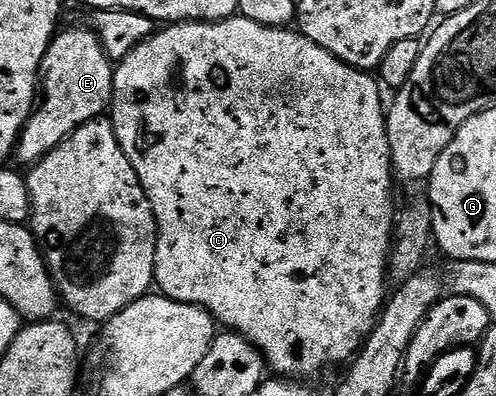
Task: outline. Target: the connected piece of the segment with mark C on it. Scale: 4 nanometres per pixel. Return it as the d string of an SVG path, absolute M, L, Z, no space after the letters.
M240 16L223 22L166 25L134 48L122 62L116 63L113 71L111 121L127 160L131 160L147 192L157 221L156 289L176 302L202 306L222 327L242 334L260 350L261 357L274 375L306 380L328 366L348 363L377 327L377 319L387 301L385 286L395 241L395 175L389 133L385 127L387 106L381 103L380 89L382 87L372 73L340 62L331 56L331 52L319 48L319 44L296 29L255 24L255 20Z

